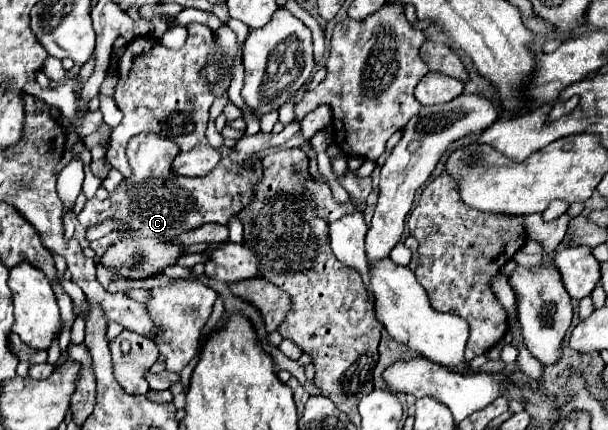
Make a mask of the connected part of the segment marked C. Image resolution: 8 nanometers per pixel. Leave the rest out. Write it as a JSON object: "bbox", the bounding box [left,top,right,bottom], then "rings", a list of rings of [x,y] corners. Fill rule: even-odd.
{"bbox":[77,123,299,279],"rings":[[[289,123],[279,135],[243,135],[233,151],[223,157],[217,167],[205,177],[175,175],[171,163],[179,153],[177,143],[173,143],[169,137],[163,139],[153,131],[139,133],[127,145],[127,159],[133,171],[129,181],[119,183],[105,201],[99,201],[95,197],[89,199],[77,219],[83,227],[93,227],[109,219],[125,223],[125,231],[129,231],[131,237],[125,237],[123,241],[119,241],[119,247],[113,247],[113,259],[107,261],[105,267],[119,269],[119,279],[157,277],[169,265],[175,265],[183,255],[183,247],[177,243],[177,235],[197,229],[203,223],[227,225],[229,219],[253,199],[253,187],[261,181],[263,175],[259,155],[279,143],[285,143],[297,131],[299,123]]]}

